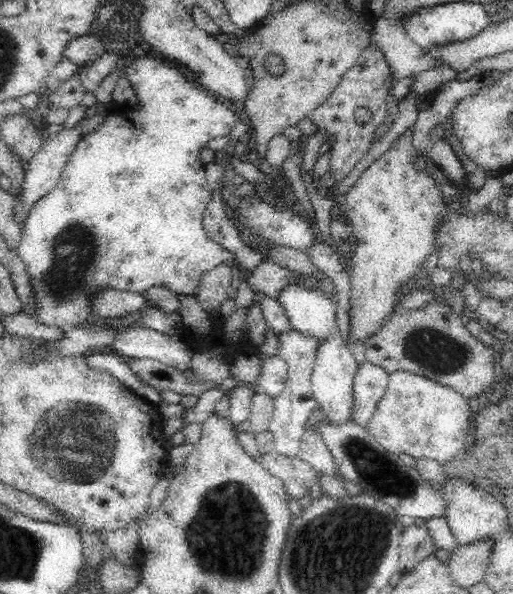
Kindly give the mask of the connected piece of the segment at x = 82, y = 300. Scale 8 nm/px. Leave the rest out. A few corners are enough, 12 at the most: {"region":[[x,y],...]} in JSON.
{"region":[[159,52],[31,210],[25,314],[193,297],[201,151],[245,121]]}

